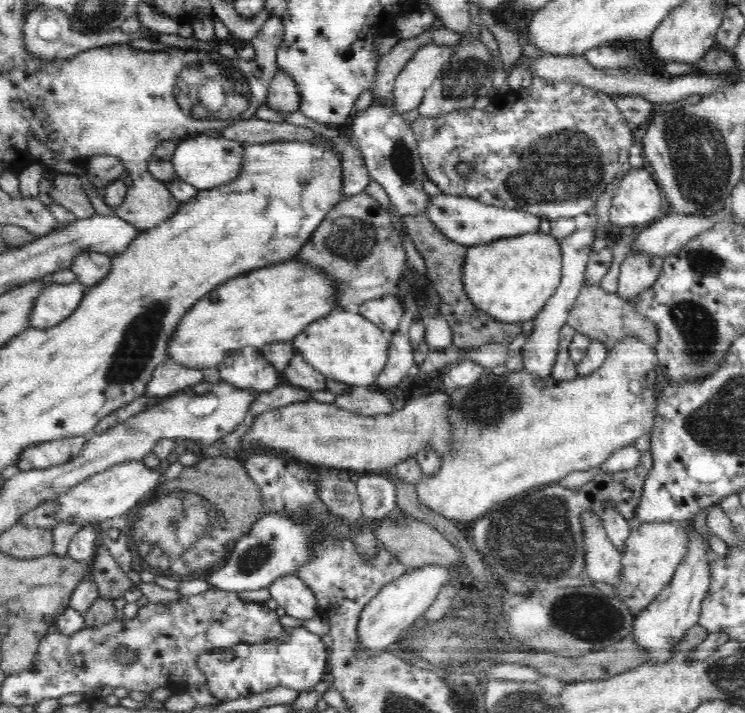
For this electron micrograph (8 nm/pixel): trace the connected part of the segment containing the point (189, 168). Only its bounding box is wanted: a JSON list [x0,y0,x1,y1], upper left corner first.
[170,133,246,190]

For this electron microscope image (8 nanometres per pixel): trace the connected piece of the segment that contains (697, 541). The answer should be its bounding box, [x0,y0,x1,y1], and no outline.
[633,528,712,664]

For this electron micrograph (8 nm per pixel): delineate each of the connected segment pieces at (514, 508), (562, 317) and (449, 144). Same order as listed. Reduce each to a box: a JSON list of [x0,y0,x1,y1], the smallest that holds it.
[[468,464,649,585],[521,228,594,378],[411,77,639,221]]

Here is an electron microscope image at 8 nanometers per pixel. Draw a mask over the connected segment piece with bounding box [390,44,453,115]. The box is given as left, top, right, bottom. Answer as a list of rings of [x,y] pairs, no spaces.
[[[427,44],[421,46],[395,78],[390,103],[400,113],[418,108],[426,89],[450,58],[452,46]]]

